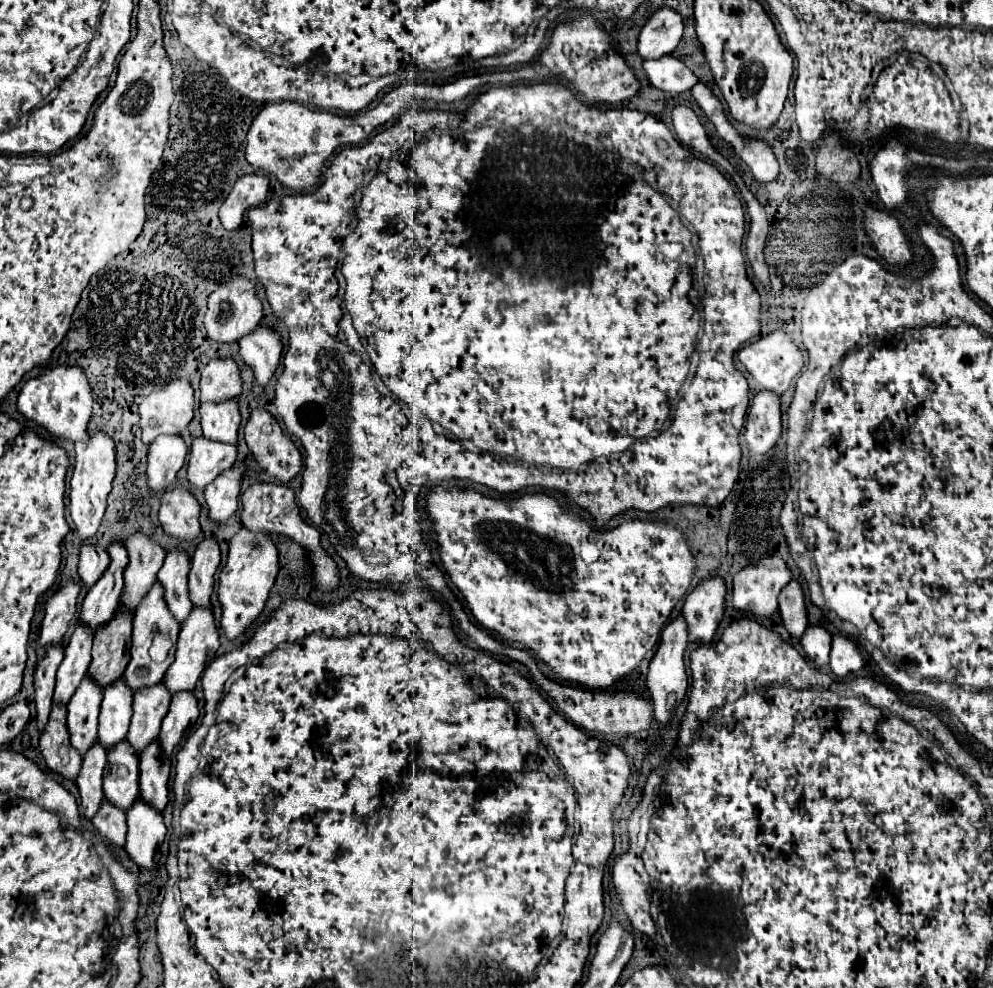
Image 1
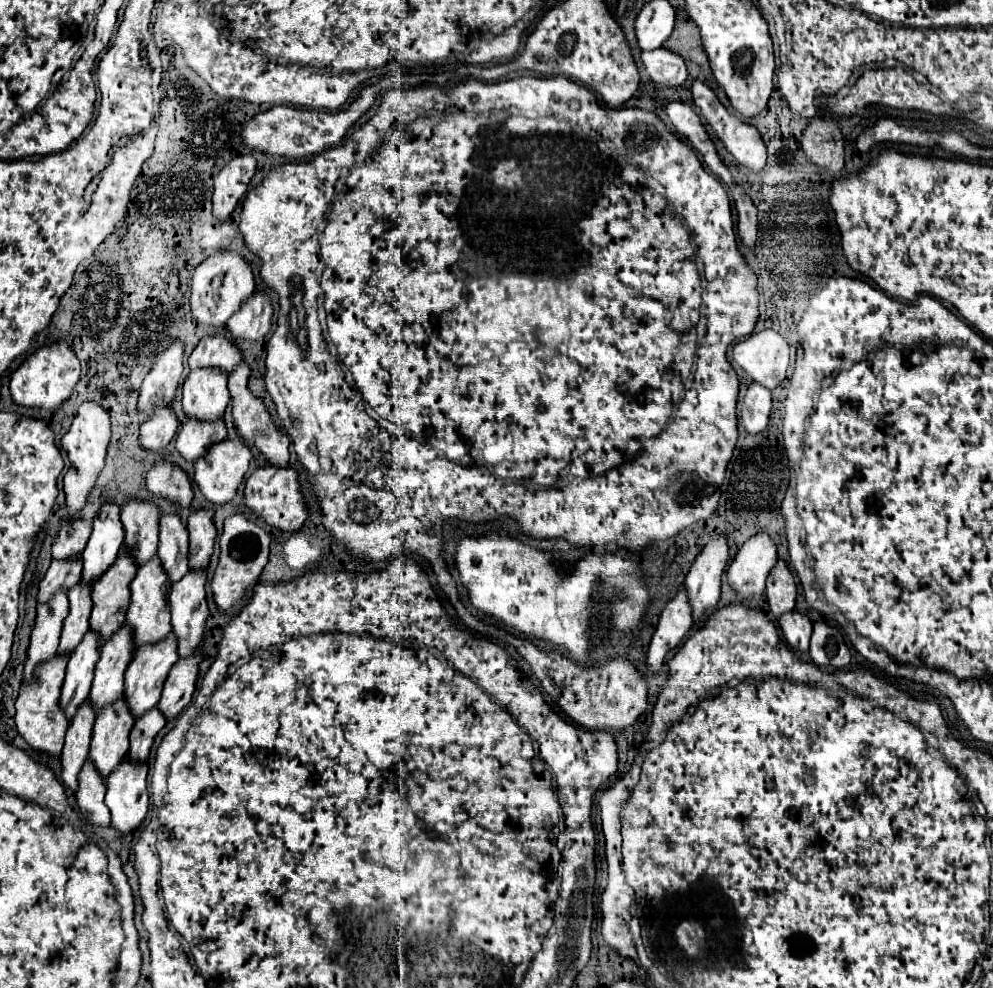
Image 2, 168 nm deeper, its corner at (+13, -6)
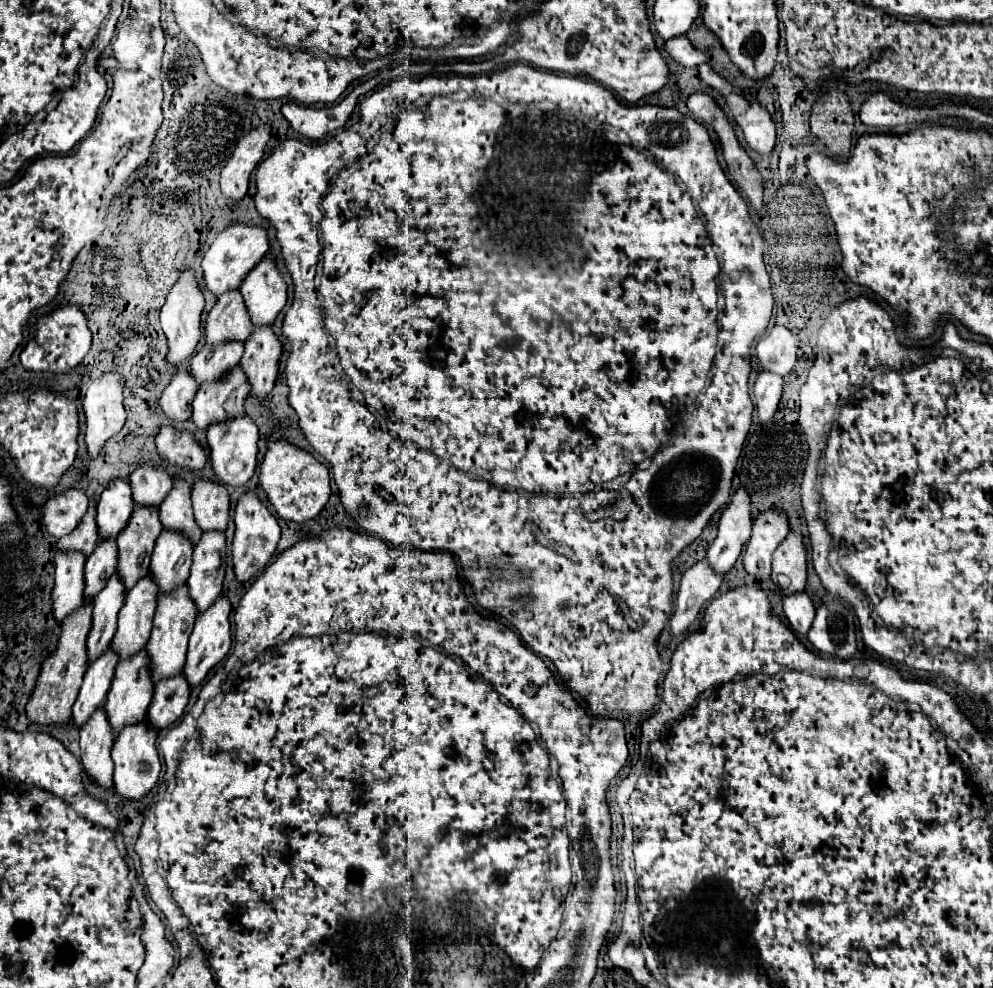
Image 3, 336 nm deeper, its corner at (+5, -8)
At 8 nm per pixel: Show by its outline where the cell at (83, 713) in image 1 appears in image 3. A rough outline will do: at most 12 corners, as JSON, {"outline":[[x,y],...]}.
{"outline":[[116,573],[94,599],[88,665],[104,655],[124,605],[124,587]]}

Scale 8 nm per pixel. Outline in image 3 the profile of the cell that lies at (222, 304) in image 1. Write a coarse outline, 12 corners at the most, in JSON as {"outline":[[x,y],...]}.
{"outline":[[230,225],[204,255],[214,297],[240,289],[268,253],[262,227]]}

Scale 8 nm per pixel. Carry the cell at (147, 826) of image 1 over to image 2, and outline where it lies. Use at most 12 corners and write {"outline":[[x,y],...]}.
{"outline":[[124,757],[106,777],[112,825],[132,833],[148,813],[148,763]]}

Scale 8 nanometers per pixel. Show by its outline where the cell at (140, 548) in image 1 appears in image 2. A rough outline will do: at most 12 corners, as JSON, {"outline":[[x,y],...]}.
{"outline":[[122,505],[124,545],[138,565],[156,555],[160,509]]}

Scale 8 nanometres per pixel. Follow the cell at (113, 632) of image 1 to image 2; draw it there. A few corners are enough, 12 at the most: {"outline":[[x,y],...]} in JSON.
{"outline":[[120,549],[94,581],[90,627],[106,641],[130,603],[138,565]]}

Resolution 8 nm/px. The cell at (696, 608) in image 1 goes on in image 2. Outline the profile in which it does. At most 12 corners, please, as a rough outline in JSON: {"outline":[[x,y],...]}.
{"outline":[[726,535],[708,541],[684,585],[696,621],[718,605]]}

